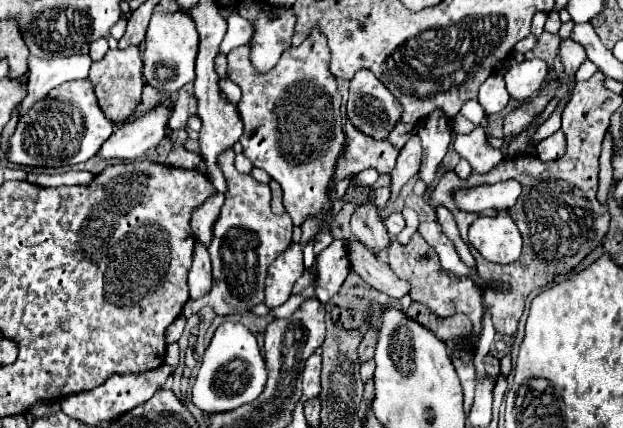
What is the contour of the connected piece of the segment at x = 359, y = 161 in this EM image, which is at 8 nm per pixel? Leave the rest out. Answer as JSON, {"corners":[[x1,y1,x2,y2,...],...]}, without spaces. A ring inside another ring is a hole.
{"corners":[[346,123,346,151,336,165,336,181,342,181,346,175,356,175,368,167,374,167,378,173,390,175,400,149,396,149,388,139,376,141,360,133,352,123]]}

